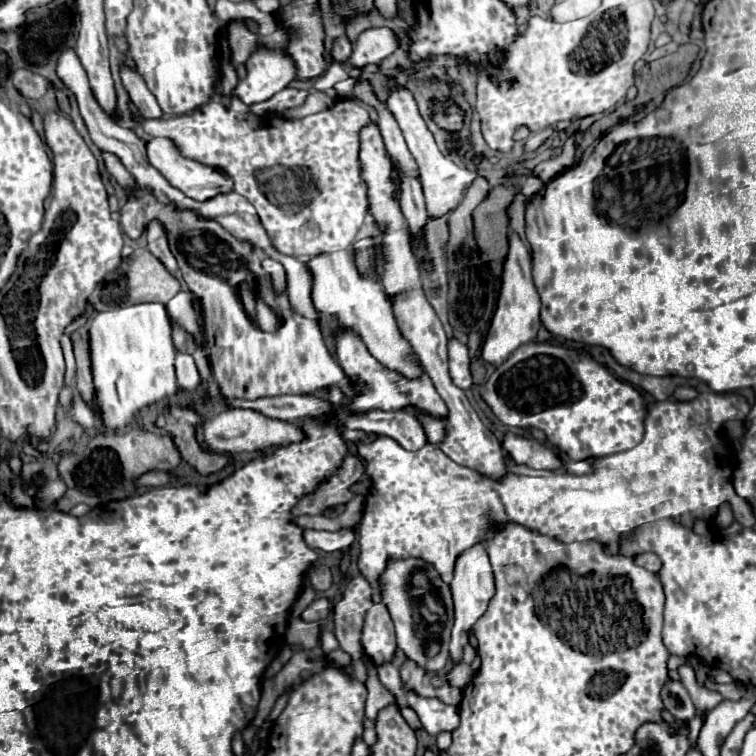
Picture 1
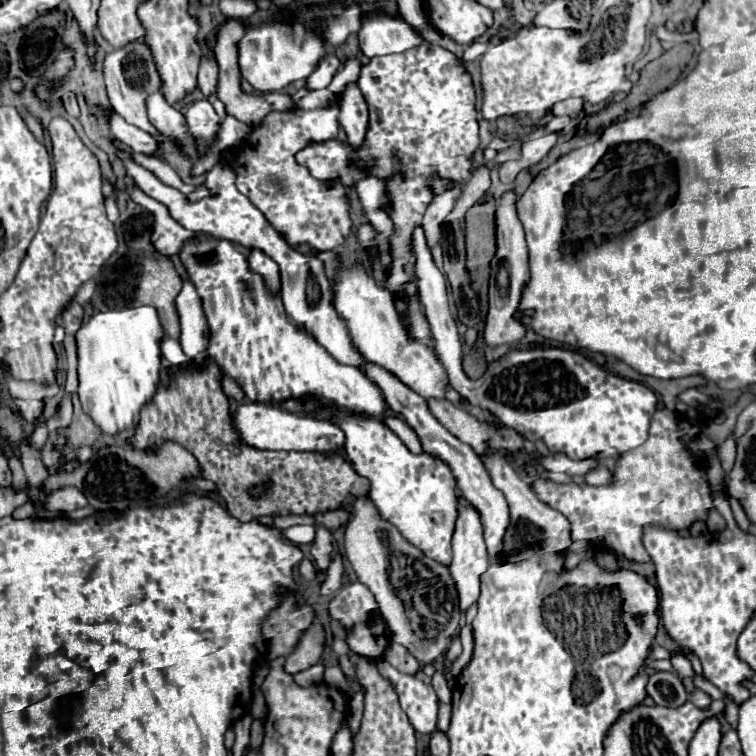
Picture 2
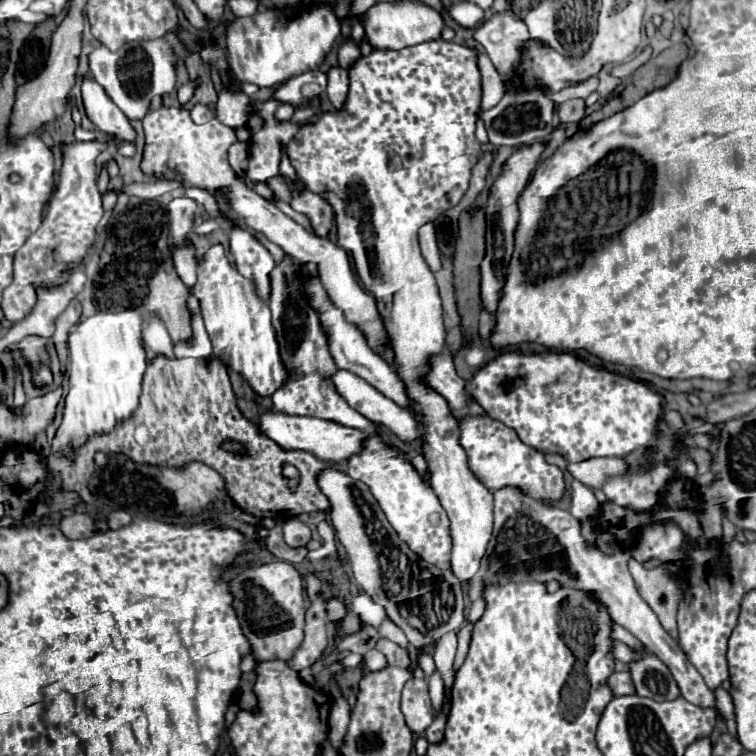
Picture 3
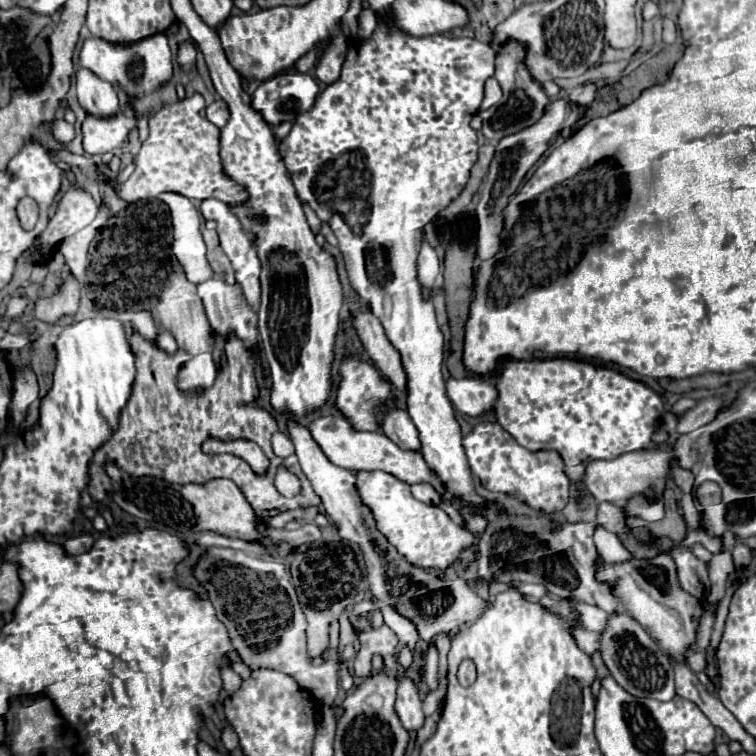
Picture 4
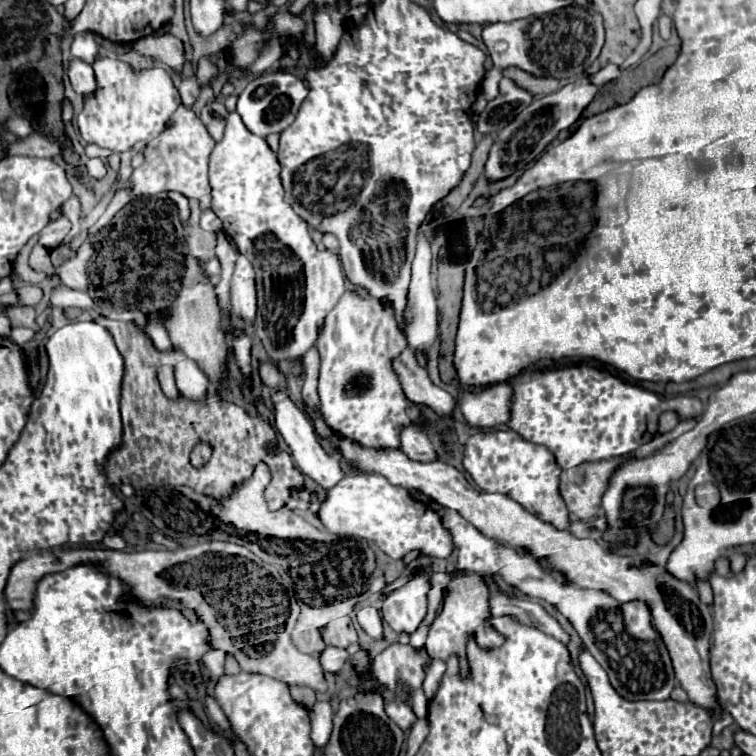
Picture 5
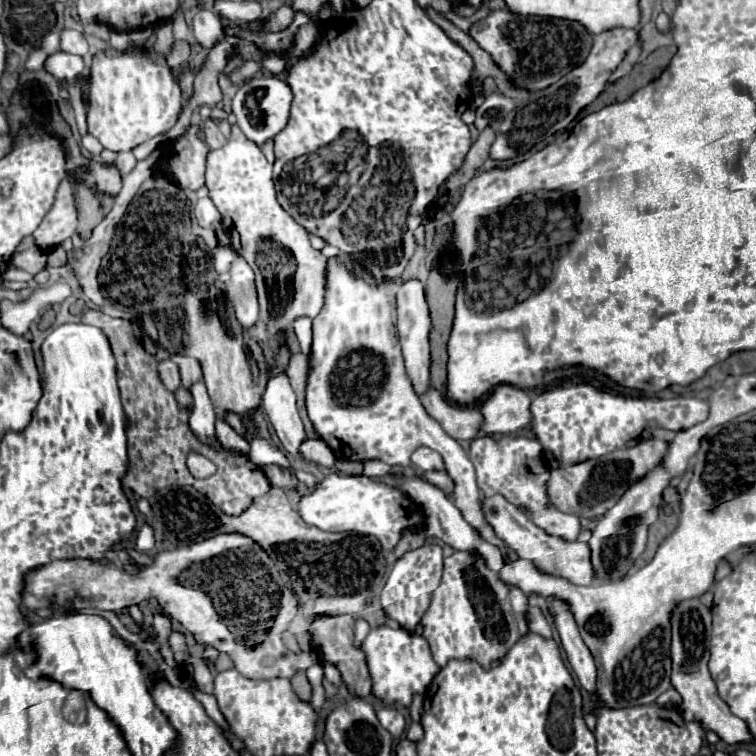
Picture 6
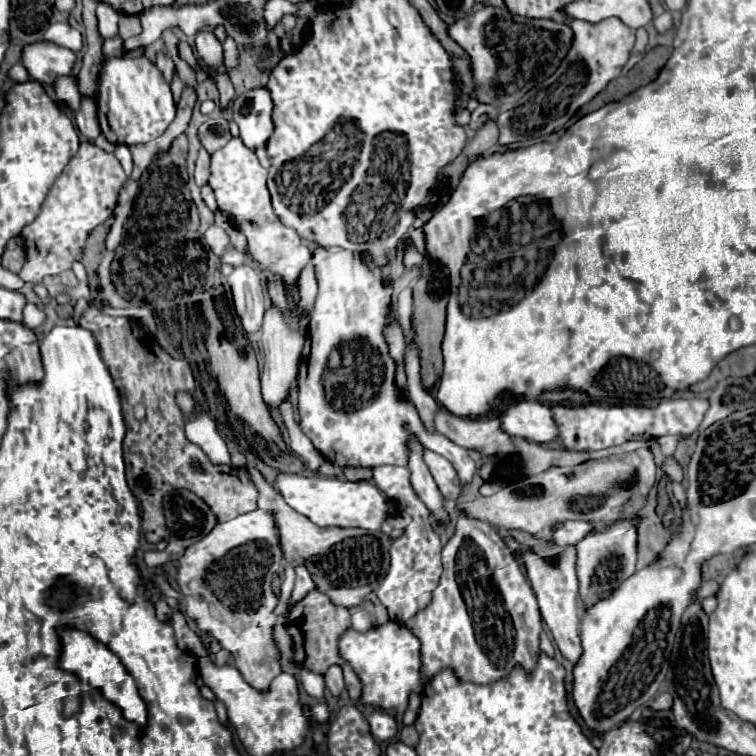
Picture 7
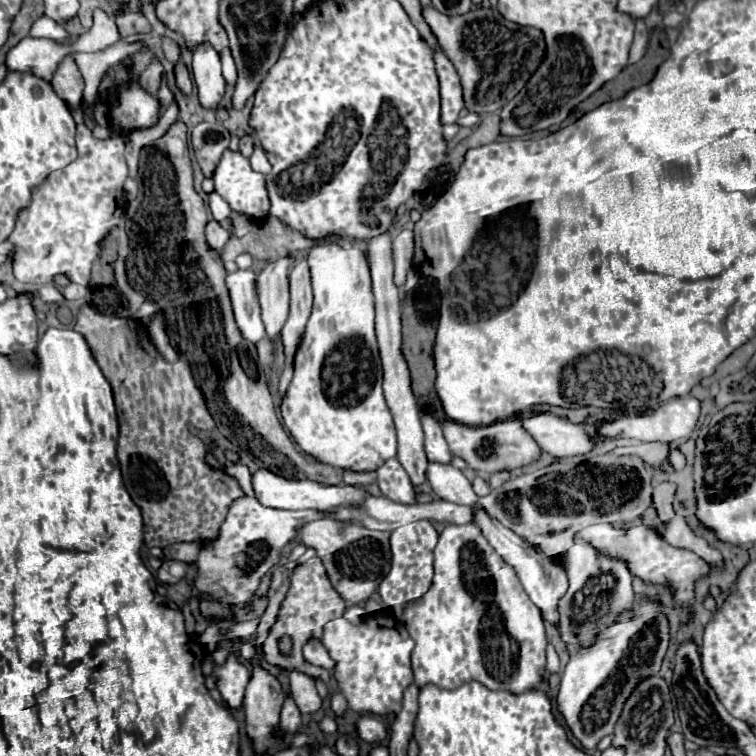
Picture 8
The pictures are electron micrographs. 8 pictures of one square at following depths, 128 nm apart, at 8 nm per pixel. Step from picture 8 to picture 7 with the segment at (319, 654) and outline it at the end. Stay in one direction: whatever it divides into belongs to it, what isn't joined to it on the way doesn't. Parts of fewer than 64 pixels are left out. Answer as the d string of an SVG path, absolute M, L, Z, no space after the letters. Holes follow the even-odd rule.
M330 666L328 672L324 674L324 680L326 680L328 690L330 690L334 696L340 696L340 692L344 690L344 680L342 680L342 670L340 670L340 666Z

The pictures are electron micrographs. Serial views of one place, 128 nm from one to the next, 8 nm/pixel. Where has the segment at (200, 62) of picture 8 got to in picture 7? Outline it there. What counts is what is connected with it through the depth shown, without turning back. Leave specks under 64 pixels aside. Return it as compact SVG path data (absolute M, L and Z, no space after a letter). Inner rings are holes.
M200 30L196 34L196 50L198 56L208 64L208 66L218 66L222 64L222 42L216 40L214 30Z

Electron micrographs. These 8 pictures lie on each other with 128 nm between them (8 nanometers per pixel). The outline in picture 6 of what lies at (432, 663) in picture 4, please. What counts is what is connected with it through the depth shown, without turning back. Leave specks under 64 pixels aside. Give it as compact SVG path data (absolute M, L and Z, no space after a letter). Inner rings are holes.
M454 552L444 558L442 582L432 596L430 608L420 620L424 626L422 636L428 640L438 666L444 666L452 658L472 658L488 668L494 660L500 660L522 634L528 632L524 620L526 608L526 594L504 584L496 572L484 566L482 558L466 552Z

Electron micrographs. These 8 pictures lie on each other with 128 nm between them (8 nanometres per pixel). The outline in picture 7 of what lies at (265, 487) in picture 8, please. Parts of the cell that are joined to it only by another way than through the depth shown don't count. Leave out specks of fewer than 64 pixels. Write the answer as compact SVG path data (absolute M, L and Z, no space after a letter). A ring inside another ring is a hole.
M280 474L276 478L276 488L284 496L286 504L312 520L320 528L364 528L364 530L380 530L384 518L394 510L394 504L368 480L350 482L346 478L334 476L296 476L296 474Z

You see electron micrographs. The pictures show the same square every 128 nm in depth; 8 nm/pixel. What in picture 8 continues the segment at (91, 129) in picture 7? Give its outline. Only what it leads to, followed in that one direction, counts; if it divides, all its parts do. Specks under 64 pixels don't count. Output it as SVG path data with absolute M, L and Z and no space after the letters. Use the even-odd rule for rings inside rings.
M118 40L114 46L106 48L106 50L100 50L100 52L94 52L94 54L72 54L84 80L86 80L86 88L84 88L84 98L82 98L82 104L86 108L88 114L92 114L92 108L100 102L100 96L98 96L98 84L100 80L104 78L106 70L112 66L112 64L118 64L122 62L124 58L136 54L144 44L140 40L134 40L134 42L126 42L126 40Z

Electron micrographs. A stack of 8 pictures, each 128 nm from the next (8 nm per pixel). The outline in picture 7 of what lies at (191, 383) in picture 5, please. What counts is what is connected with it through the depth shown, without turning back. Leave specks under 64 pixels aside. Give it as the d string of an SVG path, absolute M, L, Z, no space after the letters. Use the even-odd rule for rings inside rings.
M204 408L196 410L188 418L188 422L186 422L186 436L194 444L198 444L208 454L208 458L214 464L230 464L228 448L226 448L224 440L220 438L214 420L208 416L208 412Z

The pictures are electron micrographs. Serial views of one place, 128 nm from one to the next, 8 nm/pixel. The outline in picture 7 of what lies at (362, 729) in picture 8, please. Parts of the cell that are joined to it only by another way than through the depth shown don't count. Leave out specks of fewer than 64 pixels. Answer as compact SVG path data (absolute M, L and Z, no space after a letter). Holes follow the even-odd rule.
M372 712L368 720L370 720L370 728L372 728L374 738L378 738L378 740L392 740L392 738L396 738L398 724L396 724L396 720L390 714L386 714L386 712Z

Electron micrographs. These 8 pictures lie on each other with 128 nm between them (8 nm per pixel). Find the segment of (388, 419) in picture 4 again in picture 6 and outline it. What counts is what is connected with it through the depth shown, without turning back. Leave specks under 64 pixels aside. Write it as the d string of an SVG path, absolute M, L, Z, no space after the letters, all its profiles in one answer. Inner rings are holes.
M426 446L416 448L416 452L412 454L412 464L418 470L442 470L444 468L442 456L438 452L434 452L432 448L426 448Z

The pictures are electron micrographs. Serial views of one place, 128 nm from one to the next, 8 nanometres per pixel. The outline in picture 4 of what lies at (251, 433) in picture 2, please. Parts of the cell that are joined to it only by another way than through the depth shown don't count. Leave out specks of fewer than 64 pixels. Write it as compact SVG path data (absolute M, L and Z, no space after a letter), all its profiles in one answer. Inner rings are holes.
M318 416L314 422L310 422L308 428L310 428L310 434L316 440L316 444L326 454L326 458L336 466L342 466L346 470L356 470L356 472L358 470L384 470L408 484L430 482L438 492L442 492L442 483L438 482L438 478L432 476L432 472L424 464L424 458L420 456L420 452L402 450L382 432L360 432L360 430L352 428L352 424L348 424L348 420L344 416Z

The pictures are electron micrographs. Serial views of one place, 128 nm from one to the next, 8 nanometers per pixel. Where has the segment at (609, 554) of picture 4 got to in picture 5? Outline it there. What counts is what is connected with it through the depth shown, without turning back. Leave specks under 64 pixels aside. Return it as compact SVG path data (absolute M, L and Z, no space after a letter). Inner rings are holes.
M622 458L584 462L572 470L564 470L560 476L560 494L566 500L568 510L582 522L590 522L598 508L600 498L608 486L608 478Z

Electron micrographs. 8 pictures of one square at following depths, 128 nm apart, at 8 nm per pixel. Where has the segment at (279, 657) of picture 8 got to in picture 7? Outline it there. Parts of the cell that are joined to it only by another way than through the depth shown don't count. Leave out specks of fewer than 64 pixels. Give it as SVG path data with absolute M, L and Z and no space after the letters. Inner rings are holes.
M312 590L304 600L300 600L296 604L296 608L290 610L288 614L288 632L294 640L294 652L296 652L296 662L312 672L318 672L318 674L324 674L332 664L338 664L342 670L344 670L344 682L346 682L346 690L350 694L350 698L354 702L360 700L362 696L362 682L360 678L356 676L356 672L352 670L352 666L340 656L340 650L338 650L338 640L340 636L352 626L350 622L350 610L342 608L342 606L334 606L330 604L328 596L318 592L318 590Z

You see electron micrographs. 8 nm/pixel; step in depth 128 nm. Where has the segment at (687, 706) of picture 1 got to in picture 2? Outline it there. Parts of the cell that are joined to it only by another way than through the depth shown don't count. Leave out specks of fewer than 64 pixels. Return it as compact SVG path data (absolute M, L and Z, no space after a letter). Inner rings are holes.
M654 672L648 680L646 690L648 690L648 696L658 706L666 706L666 708L680 708L688 700L684 682L672 672Z

